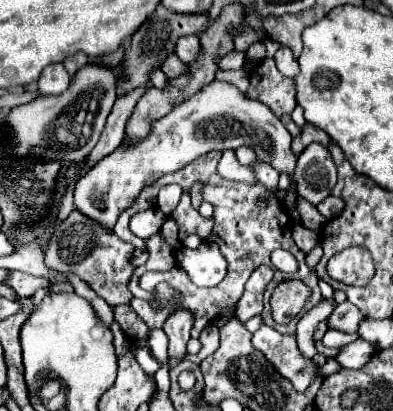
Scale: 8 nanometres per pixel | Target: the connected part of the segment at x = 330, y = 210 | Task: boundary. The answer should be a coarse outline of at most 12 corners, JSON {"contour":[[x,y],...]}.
{"contour":[[330,195],[322,205],[320,213],[326,219],[340,215],[344,199]]}

